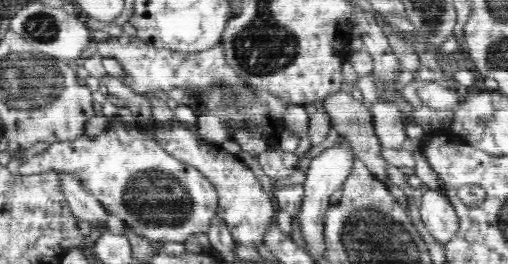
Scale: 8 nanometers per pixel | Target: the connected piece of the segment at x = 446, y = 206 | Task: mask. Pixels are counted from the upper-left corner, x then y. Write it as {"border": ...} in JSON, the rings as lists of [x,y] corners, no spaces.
{"border":[[[424,187],[420,216],[428,232],[441,243],[447,243],[459,229],[456,209],[442,190]]]}

